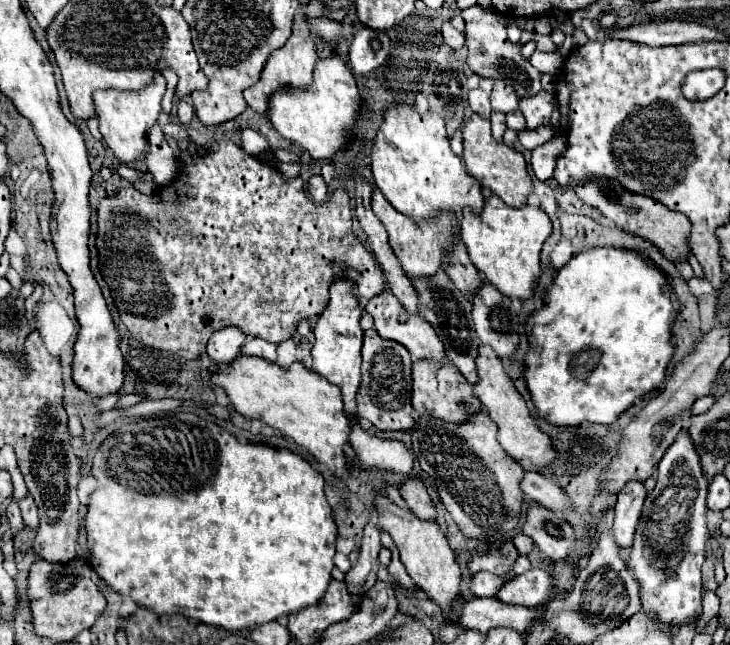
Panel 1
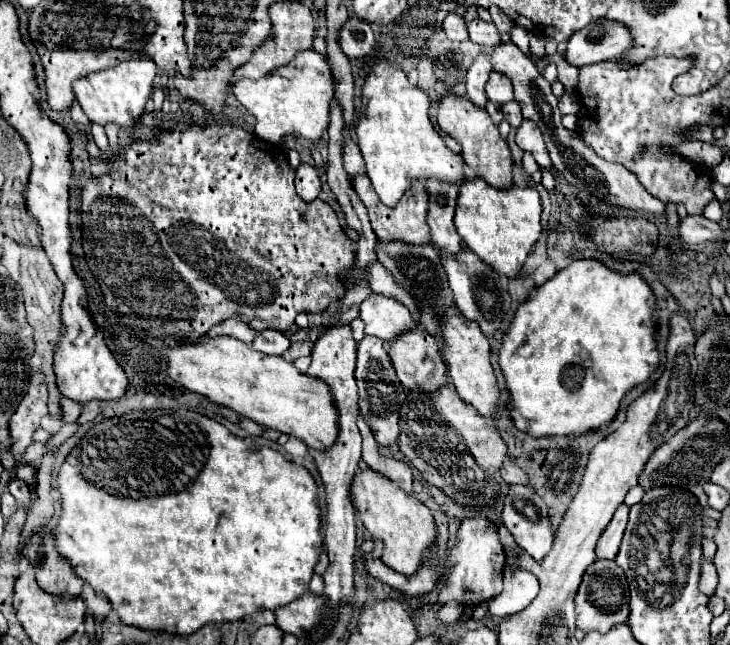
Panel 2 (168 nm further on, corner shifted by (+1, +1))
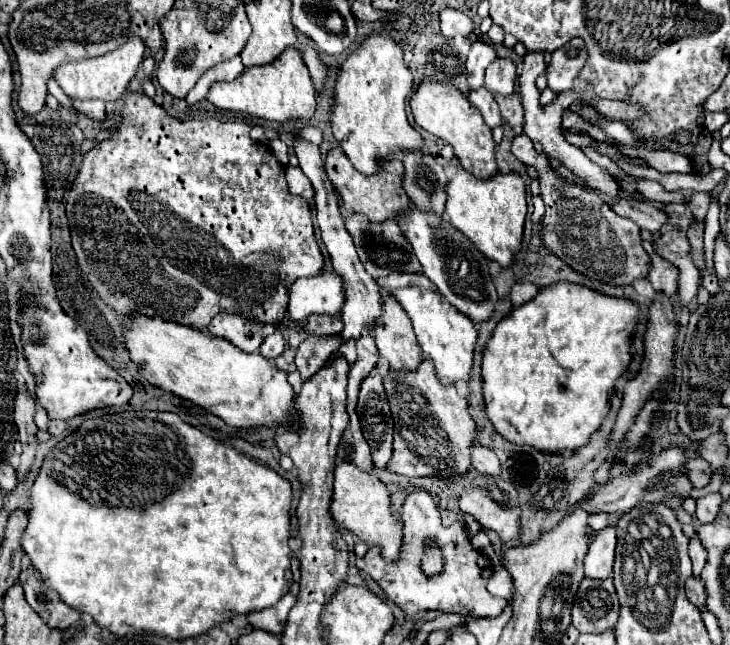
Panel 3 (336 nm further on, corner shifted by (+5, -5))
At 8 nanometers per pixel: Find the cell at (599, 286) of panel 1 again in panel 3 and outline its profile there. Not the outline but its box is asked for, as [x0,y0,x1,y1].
[483,283,639,453]

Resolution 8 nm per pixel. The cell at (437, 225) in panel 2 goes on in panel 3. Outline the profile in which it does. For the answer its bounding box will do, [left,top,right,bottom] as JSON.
[403,153,447,215]

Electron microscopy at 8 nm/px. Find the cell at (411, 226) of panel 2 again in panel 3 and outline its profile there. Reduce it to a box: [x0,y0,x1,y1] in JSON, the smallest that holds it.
[325,149,411,223]

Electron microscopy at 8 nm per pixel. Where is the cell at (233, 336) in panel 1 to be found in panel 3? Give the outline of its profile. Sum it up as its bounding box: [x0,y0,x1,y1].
[207,313,265,353]

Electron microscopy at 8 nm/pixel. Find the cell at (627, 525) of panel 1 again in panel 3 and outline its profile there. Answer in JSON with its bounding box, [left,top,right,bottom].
[585,527,615,579]

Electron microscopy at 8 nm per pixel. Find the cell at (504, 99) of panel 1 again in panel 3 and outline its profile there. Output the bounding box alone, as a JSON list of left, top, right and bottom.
[485,59,517,95]

